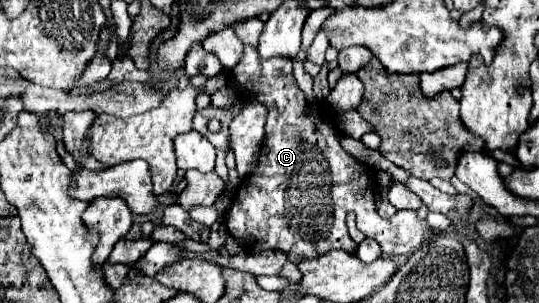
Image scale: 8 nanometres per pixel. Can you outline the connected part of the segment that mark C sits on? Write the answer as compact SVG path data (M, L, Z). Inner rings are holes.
M251 17L233 23L233 31L245 45L243 59L231 69L233 89L237 91L241 103L231 109L207 107L195 113L193 119L195 131L205 135L213 147L227 151L227 127L237 115L239 107L243 107L245 101L257 99L269 109L259 165L255 167L255 173L239 185L233 203L225 213L229 233L249 251L283 251L293 263L321 257L331 249L355 253L355 243L345 225L345 217L351 211L357 215L359 231L369 239L379 239L385 257L409 255L435 239L435 235L429 233L427 221L419 219L415 210L398 211L389 219L383 219L379 213L375 213L375 171L341 149L339 131L335 133L329 113L307 113L303 91L297 89L291 73L291 59L273 57L261 61L257 57L259 53L255 53L255 45L263 31L263 23L257 17ZM209 119L221 121L219 133L211 133L207 129Z

